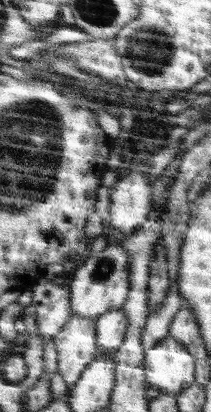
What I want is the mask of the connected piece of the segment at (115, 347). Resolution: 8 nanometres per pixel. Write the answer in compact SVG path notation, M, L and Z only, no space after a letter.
M122 308L104 313L96 321L98 354L112 355L120 350L128 332L127 314Z

